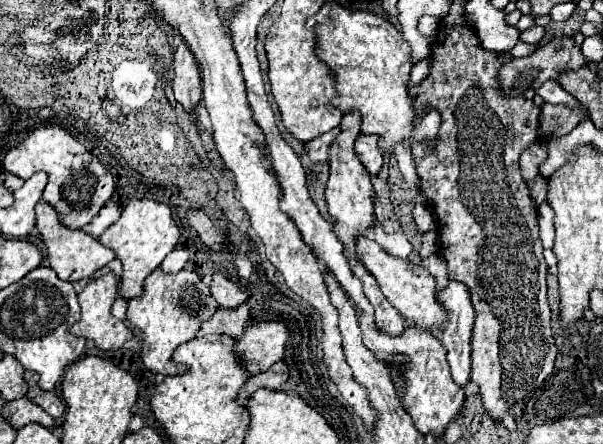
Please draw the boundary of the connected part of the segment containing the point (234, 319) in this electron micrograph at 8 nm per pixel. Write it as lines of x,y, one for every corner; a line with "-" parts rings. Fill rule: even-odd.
240,304
236,310
218,310
210,320
206,320
198,336
206,334
228,334
240,338
244,334
244,324
250,320
248,304

